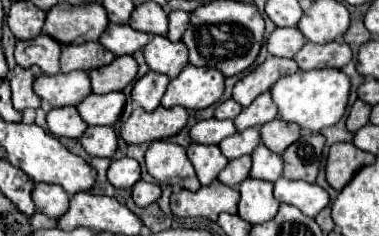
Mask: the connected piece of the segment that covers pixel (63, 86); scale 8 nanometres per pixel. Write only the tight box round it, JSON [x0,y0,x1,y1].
[34,72,90,108]

